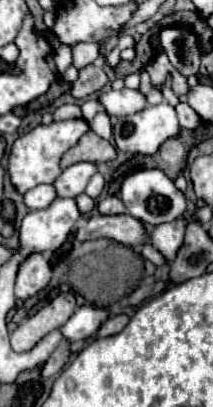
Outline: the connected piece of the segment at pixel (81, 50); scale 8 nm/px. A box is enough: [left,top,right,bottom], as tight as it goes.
[72,42,100,70]

